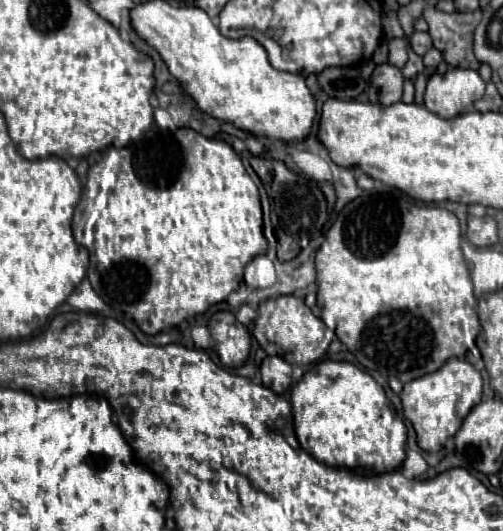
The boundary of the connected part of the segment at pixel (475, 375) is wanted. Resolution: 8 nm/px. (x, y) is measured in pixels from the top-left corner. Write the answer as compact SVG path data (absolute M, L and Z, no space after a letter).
M459 358L447 360L433 374L425 374L421 378L407 382L401 392L403 412L417 432L419 446L429 452L439 452L445 446L445 442L453 438L455 432L461 428L461 422L469 414L469 410L477 406L477 402L481 402L481 392L483 392L481 374L469 362Z

